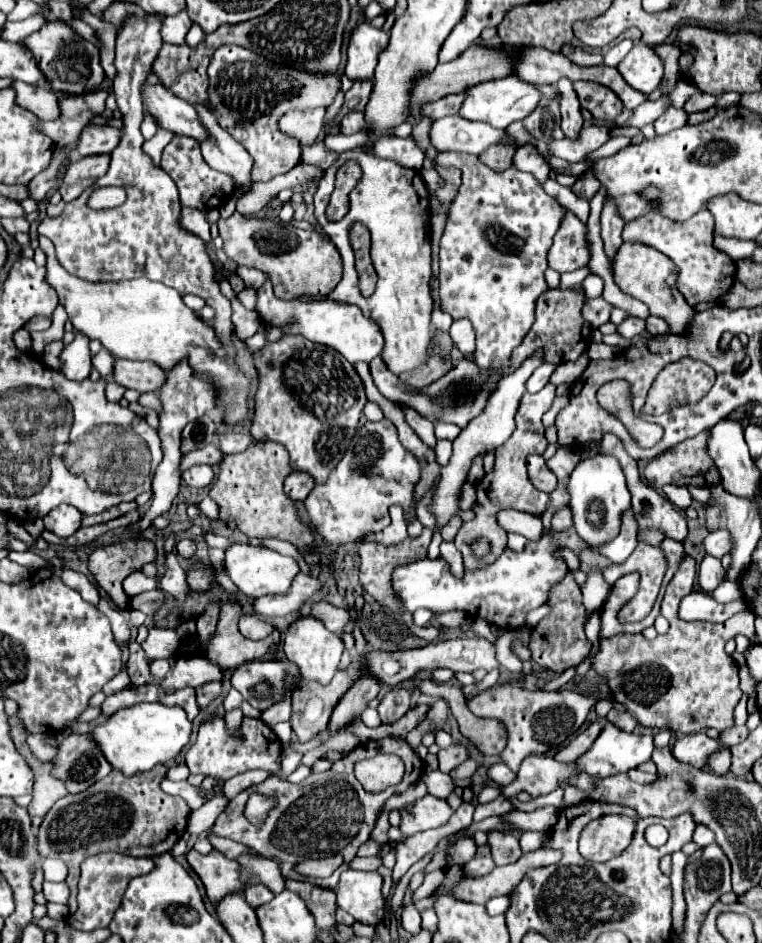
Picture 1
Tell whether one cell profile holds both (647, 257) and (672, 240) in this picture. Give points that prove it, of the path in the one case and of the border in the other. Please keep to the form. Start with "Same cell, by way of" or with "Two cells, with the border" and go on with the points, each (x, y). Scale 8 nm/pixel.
Two cells, with the border (624, 241), (652, 246), (665, 254), (665, 256), (668, 256), (678, 268), (676, 281), (678, 293), (681, 293), (686, 303), (693, 307)

